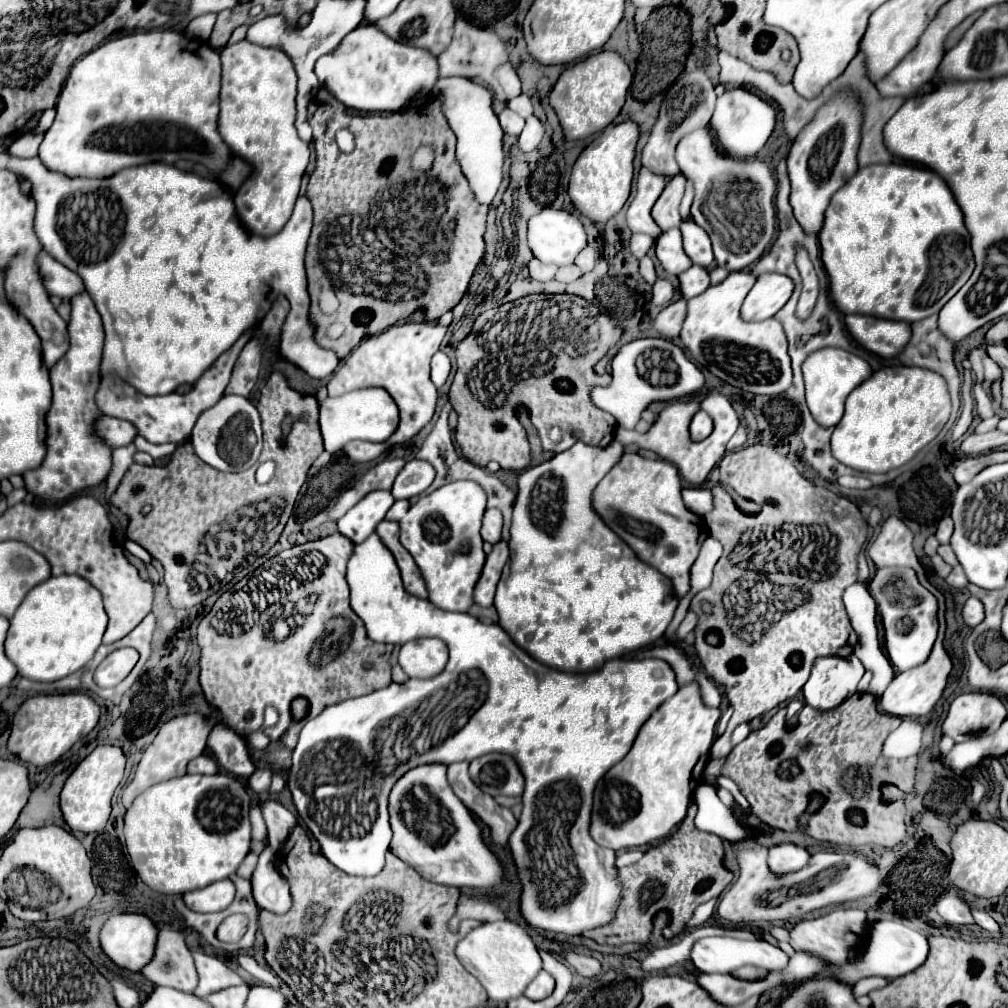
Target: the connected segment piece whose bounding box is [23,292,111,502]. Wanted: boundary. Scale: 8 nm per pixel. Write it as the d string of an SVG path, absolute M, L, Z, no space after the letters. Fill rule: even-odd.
M87 292L71 298L69 338L69 352L51 370L53 404L47 412L47 458L37 470L23 474L25 488L45 502L63 502L71 494L99 484L107 478L111 468L111 450L93 436L91 428L93 420L101 414L95 406L95 392L99 388L103 324L95 306L91 310L91 296Z

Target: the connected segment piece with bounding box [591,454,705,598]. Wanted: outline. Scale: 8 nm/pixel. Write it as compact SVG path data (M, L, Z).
M623 454L593 490L591 506L633 548L637 558L673 580L679 598L687 594L689 568L699 554L701 538L705 538L705 524L703 518L685 508L681 500L681 478L673 464L647 460L639 454Z

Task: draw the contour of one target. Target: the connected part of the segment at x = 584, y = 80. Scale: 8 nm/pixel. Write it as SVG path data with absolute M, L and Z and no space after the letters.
M597 52L573 66L567 66L549 94L549 104L559 118L565 140L583 140L607 128L621 112L629 84L629 66L617 52Z

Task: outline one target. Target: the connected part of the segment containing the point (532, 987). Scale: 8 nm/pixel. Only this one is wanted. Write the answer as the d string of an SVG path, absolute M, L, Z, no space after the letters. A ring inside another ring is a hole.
M541 970L537 978L525 988L525 996L531 1000L543 1000L553 992L553 988L555 988L555 980L545 970Z

